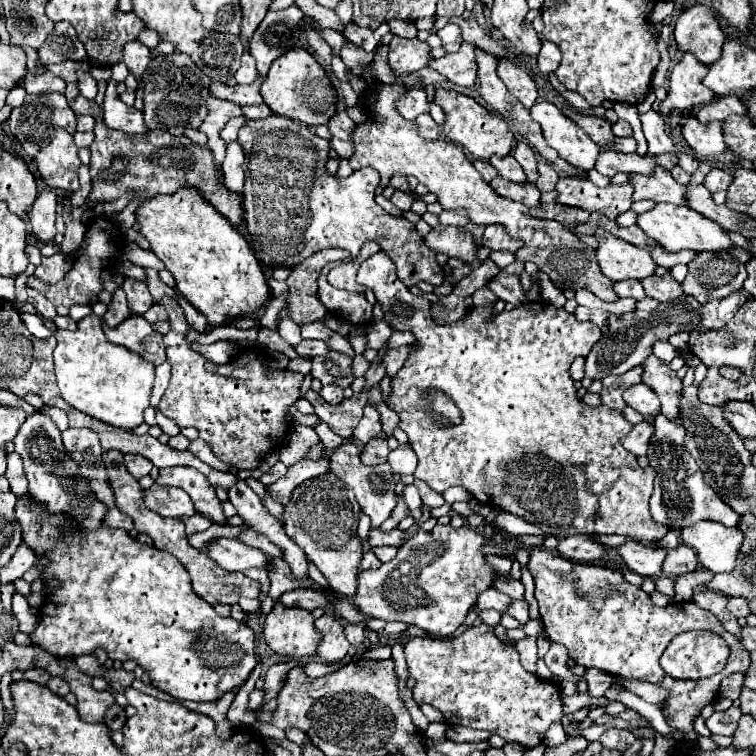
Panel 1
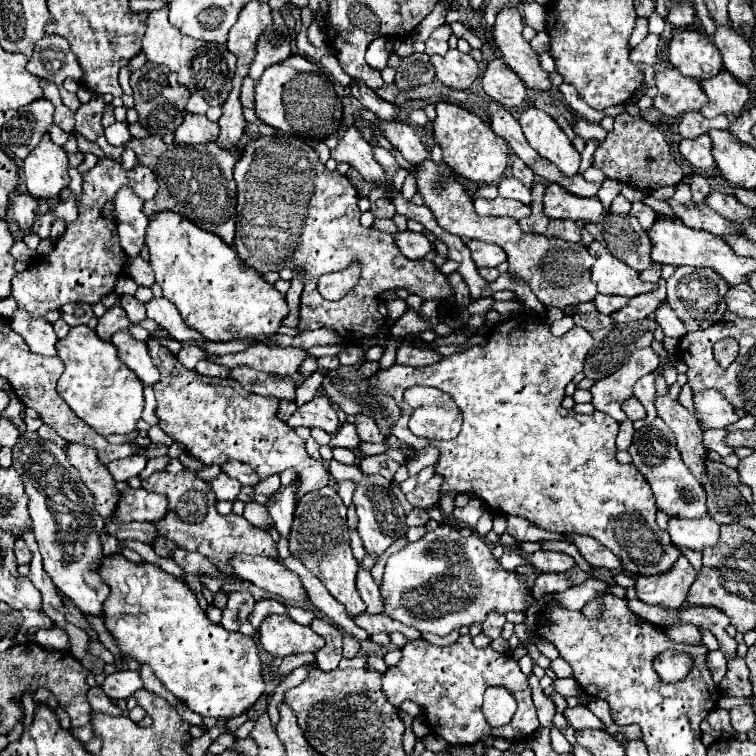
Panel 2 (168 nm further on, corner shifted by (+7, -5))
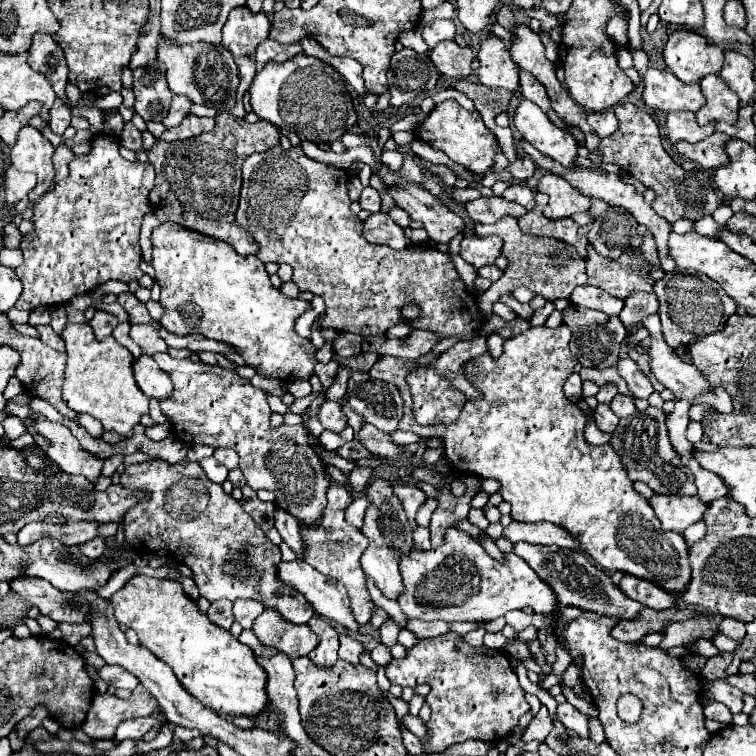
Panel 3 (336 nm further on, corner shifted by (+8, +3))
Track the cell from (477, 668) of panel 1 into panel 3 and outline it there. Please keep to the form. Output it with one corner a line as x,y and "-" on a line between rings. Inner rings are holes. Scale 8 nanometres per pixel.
448,632
444,636
438,638
430,638
430,640
420,640
414,648
408,650
408,656
404,660
392,660
386,666
386,676
392,684
398,686
418,686
418,684
430,684
430,720
426,722
428,728
428,740
422,742
426,752
444,752
448,746
458,744
458,742
466,742
466,740
482,740
482,742
494,742
504,738
516,724
518,720
530,710
530,704
524,700
524,690
518,684
518,676
516,672
510,668
510,662
504,654
495,654
501,652
499,650
472,650
472,646
468,646
458,634

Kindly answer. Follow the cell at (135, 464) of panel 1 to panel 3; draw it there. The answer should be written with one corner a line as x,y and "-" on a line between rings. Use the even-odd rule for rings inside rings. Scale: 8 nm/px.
120,454
106,458
104,466
102,466
102,476
112,476
120,464
122,464
122,456

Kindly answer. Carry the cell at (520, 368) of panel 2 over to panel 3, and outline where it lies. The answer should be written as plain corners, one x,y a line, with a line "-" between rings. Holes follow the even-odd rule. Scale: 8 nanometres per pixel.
562,324
554,330
548,326
534,326
524,334
518,334
504,342
504,352
498,360
492,360
488,354
466,364
466,378
482,390
480,400
468,400
452,424
432,424
420,426
414,420
414,410
410,386
406,384
406,374
412,372
412,364
402,358
384,356
370,368
372,378
380,378
382,382
394,384
404,400
404,418
400,420
400,430
410,432
430,432
444,442
446,458
452,462
454,468
462,472
474,472
480,478
494,478
502,484
500,494
506,502
512,504
512,518
520,522
552,522
562,526
574,540
578,540
580,550
586,552
596,564
604,570
620,570
636,578
652,580
656,586
664,588
666,592
674,592
680,596
686,592
690,582
690,560
688,560
688,546
682,532
662,530
660,520
648,500
640,496
632,488
632,480
628,480
620,458
612,450
610,444
592,446
584,440
584,426
586,414
570,404
564,394
562,386
566,378
574,372
576,356
568,348
570,330

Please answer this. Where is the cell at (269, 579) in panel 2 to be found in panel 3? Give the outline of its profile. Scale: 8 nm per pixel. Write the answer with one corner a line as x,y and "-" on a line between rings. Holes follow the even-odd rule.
304,560
282,562
278,572
284,584
296,586
296,590
304,594
304,598
314,606
318,616
338,622
350,632
358,632
360,626
352,616
350,598
344,590
344,584
320,574

